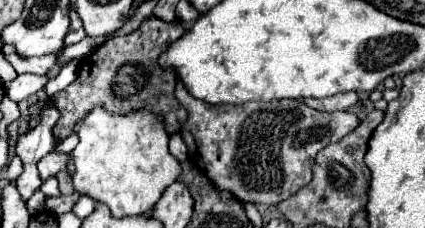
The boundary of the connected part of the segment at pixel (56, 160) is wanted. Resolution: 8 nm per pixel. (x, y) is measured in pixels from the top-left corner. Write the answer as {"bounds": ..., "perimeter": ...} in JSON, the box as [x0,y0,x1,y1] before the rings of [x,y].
{"bounds":[38,152,68,182],"perimeter":[[[50,152],[46,158],[42,158],[42,162],[38,162],[38,172],[40,172],[42,182],[48,180],[50,176],[54,176],[58,170],[62,170],[62,166],[66,162],[68,162],[68,156],[56,154],[56,152]]]}

